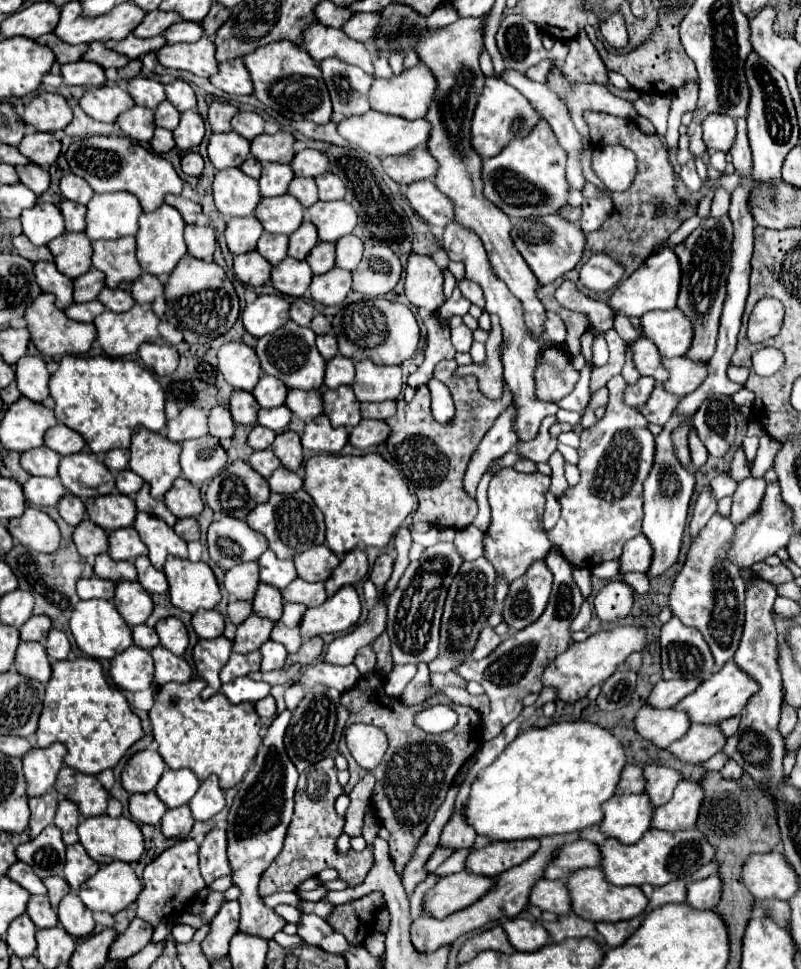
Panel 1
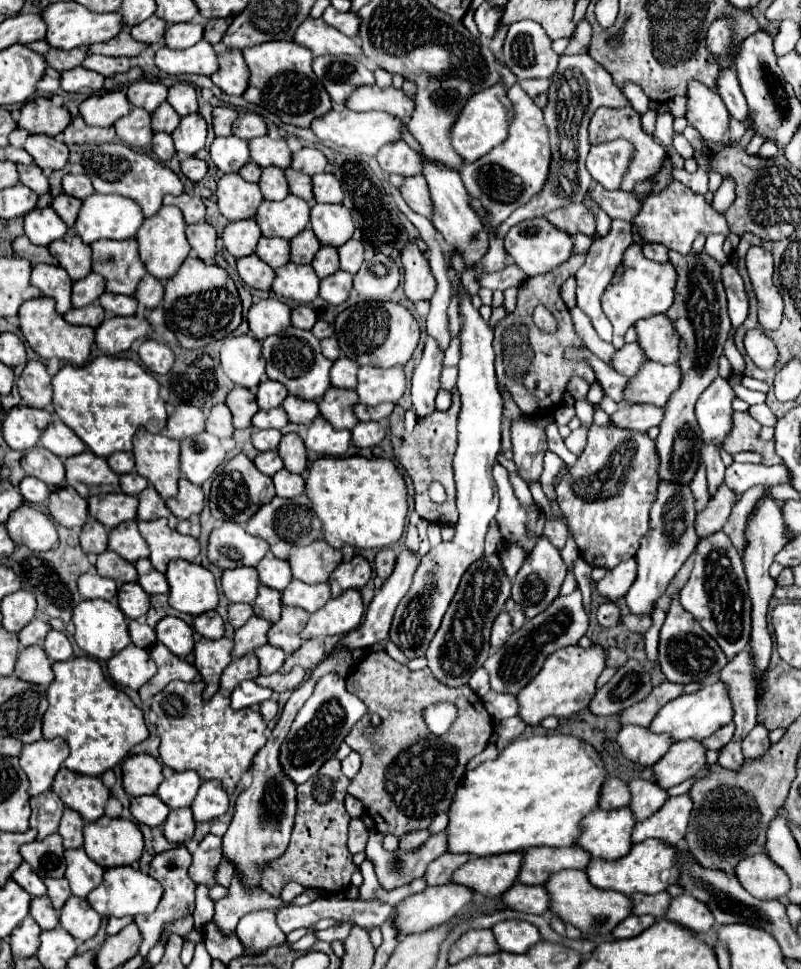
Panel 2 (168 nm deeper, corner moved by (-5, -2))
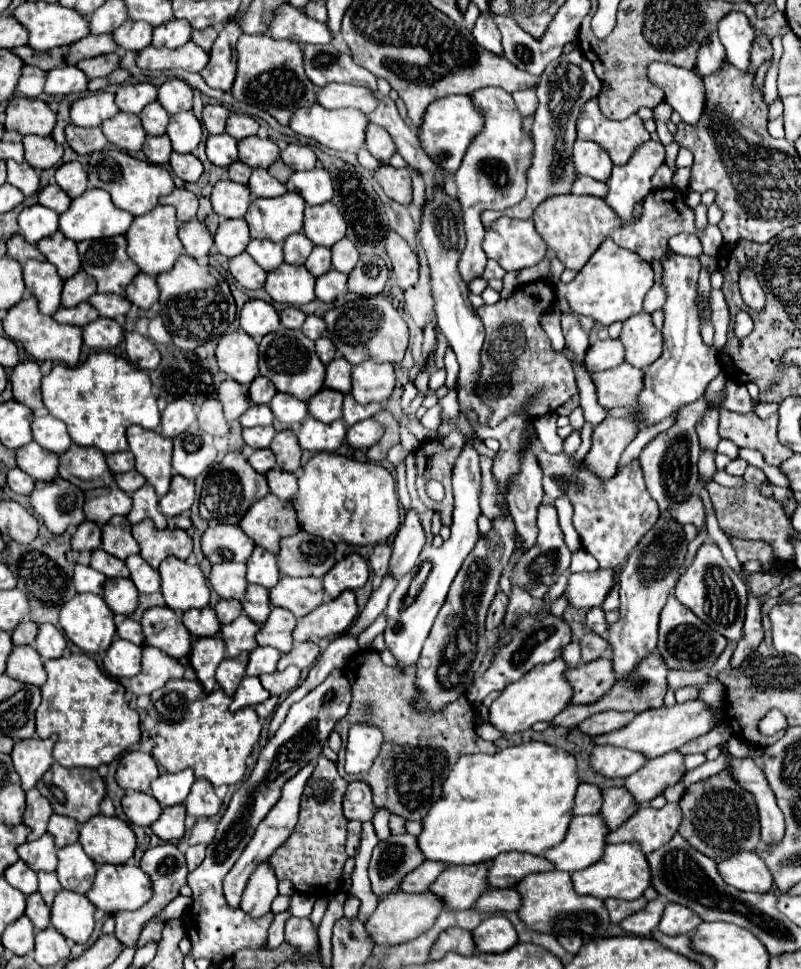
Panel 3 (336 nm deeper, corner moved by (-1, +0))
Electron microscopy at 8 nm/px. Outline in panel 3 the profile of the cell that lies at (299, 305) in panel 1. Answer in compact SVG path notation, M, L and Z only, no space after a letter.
M284 308L280 312L280 320L282 320L282 326L286 328L300 328L306 320L306 314L298 308Z

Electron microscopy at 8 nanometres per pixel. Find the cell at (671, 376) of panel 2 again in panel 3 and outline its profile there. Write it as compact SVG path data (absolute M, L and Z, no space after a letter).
M620 364L608 372L592 374L598 388L598 402L604 408L638 408L638 396L644 388L644 372L632 364Z

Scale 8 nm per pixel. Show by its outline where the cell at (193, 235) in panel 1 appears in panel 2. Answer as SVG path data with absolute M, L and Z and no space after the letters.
M198 222L194 226L192 224L186 226L186 238L188 238L190 246L192 246L194 256L198 256L200 260L204 260L208 264L214 262L214 256L218 252L218 248L216 248L218 236L216 236L216 230L210 224Z

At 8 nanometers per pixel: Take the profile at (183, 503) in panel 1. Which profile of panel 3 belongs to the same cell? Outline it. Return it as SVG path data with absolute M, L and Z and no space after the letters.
M174 476L168 494L160 500L160 510L164 516L178 516L188 512L194 502L194 484L182 476Z

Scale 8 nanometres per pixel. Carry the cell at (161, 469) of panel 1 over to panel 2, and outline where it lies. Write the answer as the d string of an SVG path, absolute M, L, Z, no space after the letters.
M142 426L134 434L136 472L144 476L158 494L168 500L178 492L180 442L164 434L150 434Z

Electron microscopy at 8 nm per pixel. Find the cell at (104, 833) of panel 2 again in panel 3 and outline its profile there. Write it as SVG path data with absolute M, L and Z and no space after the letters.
M98 814L80 828L84 852L98 864L122 864L134 856L136 836L128 822Z

